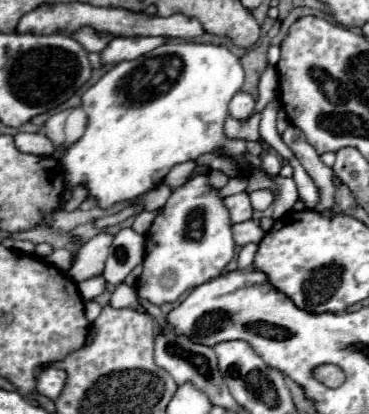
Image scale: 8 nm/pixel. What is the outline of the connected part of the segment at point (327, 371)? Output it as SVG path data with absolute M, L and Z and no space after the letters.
M319 365L319 367L315 367L313 377L317 381L321 381L323 385L327 385L327 387L339 387L345 381L343 371L339 367L335 367L335 365Z

